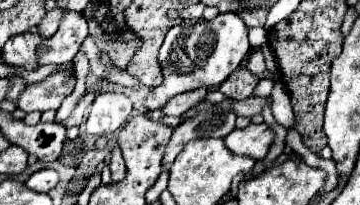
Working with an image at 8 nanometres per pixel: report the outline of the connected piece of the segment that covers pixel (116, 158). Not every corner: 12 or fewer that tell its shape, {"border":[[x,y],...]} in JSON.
{"border":[[121,149],[111,151],[111,179],[125,179],[125,161]]}

